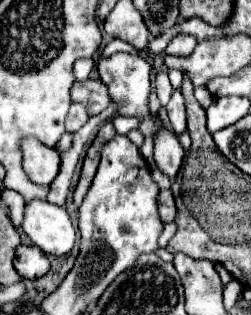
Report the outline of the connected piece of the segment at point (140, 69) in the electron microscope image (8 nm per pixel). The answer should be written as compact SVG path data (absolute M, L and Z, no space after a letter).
M116 52L110 58L100 58L98 62L98 72L100 80L106 84L108 94L112 102L118 104L118 116L130 116L140 122L138 130L142 136L156 136L158 134L158 116L150 112L148 108L148 94L150 94L150 64L140 58L138 54L126 54L126 52Z

